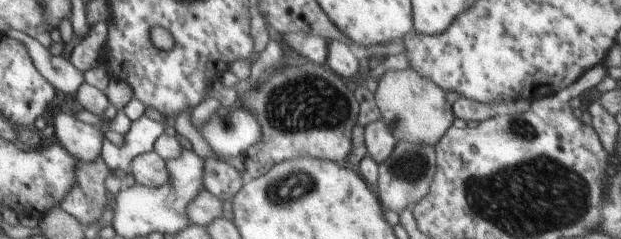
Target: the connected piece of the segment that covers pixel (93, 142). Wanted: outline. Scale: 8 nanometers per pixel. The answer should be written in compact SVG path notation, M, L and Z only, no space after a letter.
M57 113L52 117L57 141L74 158L92 162L101 157L103 135L97 127L79 121L69 113Z

